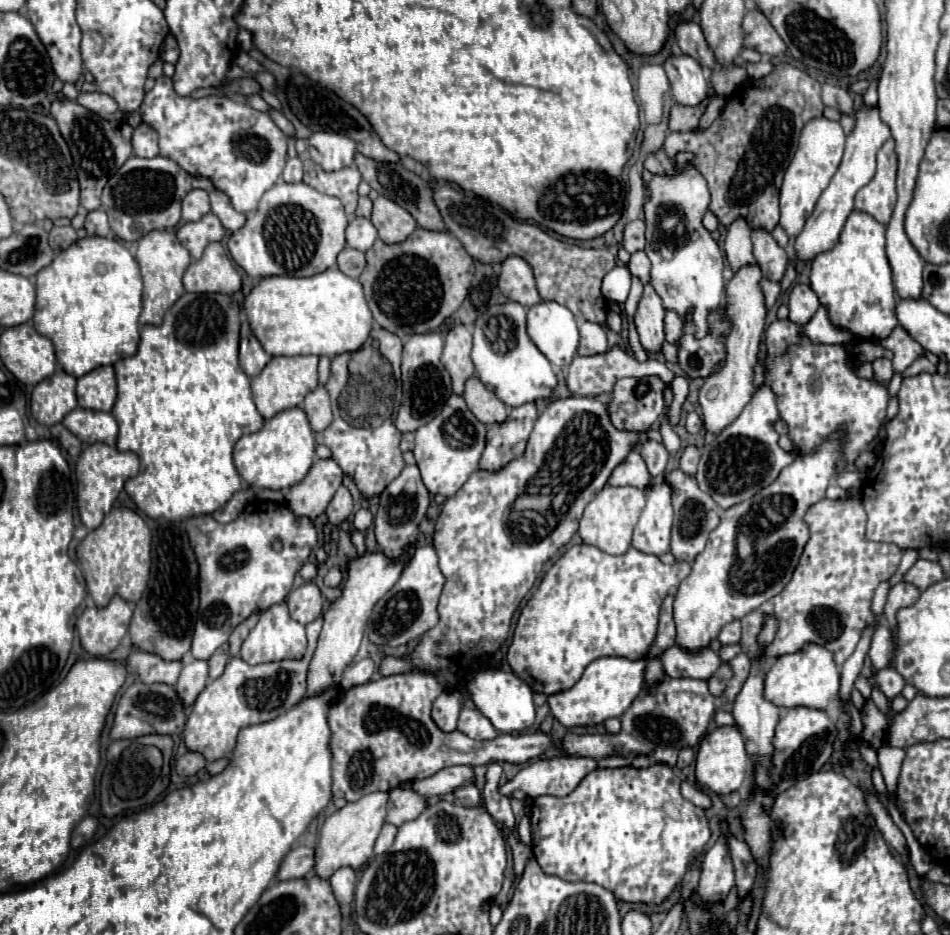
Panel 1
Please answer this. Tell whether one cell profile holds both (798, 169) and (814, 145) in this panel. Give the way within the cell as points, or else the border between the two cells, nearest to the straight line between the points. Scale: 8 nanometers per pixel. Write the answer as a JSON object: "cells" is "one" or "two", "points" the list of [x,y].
{"cells":"one","points":[[800,153]]}

